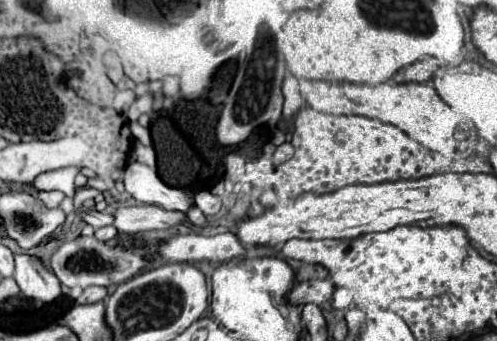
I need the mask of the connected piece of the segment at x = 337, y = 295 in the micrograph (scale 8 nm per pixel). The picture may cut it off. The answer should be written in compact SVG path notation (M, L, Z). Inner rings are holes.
M336 289L330 305L332 305L334 309L346 309L346 307L350 305L350 301L352 301L352 295L350 295L348 289Z

